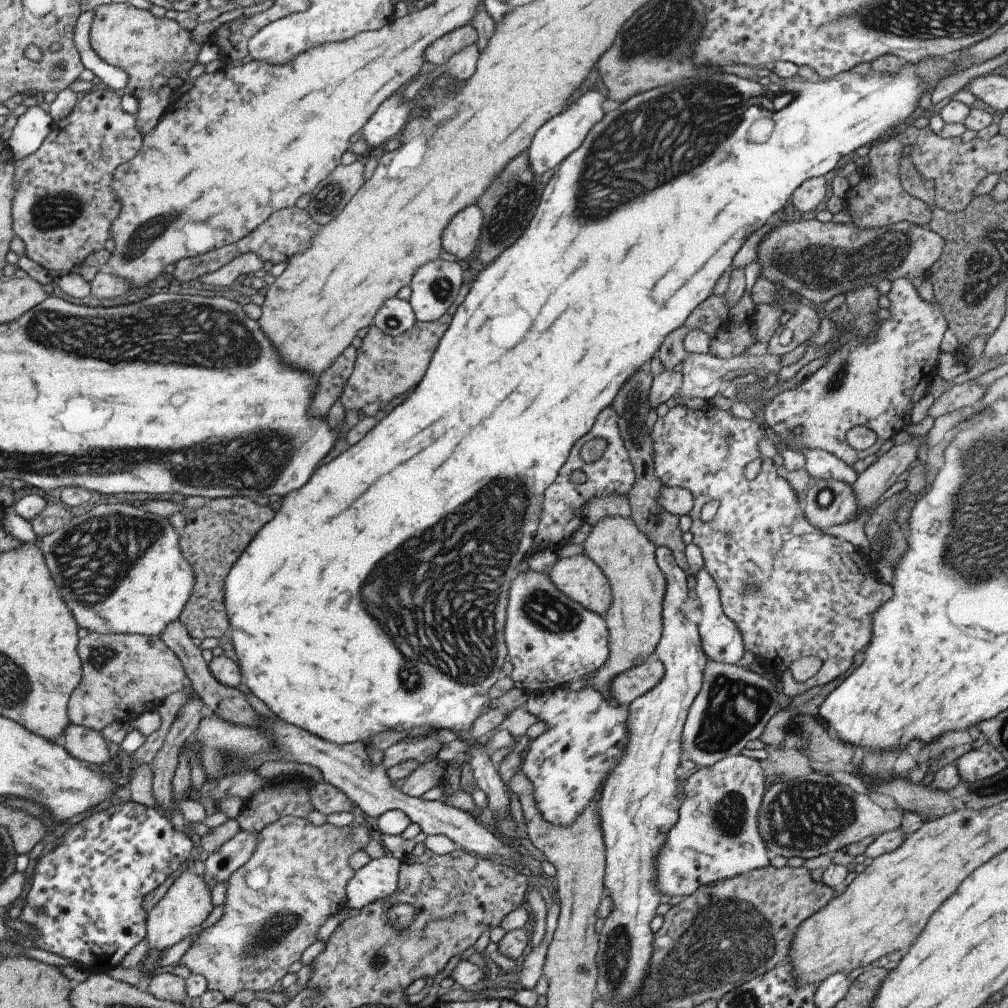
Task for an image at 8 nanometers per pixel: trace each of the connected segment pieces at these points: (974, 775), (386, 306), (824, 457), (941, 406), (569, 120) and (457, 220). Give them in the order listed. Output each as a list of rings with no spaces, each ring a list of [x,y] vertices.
[[[970,750],[963,752],[956,760],[955,770],[963,782],[972,782],[972,780],[982,780],[990,778],[993,774],[1002,771],[1007,766],[1007,760],[997,752],[982,752]]]
[[[396,297],[385,300],[371,318],[371,325],[382,334],[391,337],[407,332],[415,322],[408,302]]]
[[[801,446],[799,453],[804,457],[803,468],[809,477],[816,480],[819,478],[839,480],[849,486],[854,484],[857,475],[851,465],[847,465],[835,456],[823,450],[817,450],[817,448],[803,448]]]
[[[967,380],[963,384],[955,384],[950,388],[947,387],[938,399],[933,400],[933,404],[929,406],[926,415],[935,419],[959,410],[959,408],[975,406],[981,400],[985,390],[987,390],[987,387],[982,388],[974,380]]]
[[[585,92],[577,102],[573,102],[567,110],[563,110],[559,116],[551,118],[545,126],[541,126],[535,134],[535,138],[529,144],[529,170],[540,177],[543,172],[553,170],[559,162],[562,162],[571,152],[574,152],[583,142],[583,138],[603,118],[601,104],[606,97],[601,96],[599,92]]]
[[[474,204],[459,210],[453,220],[443,230],[441,248],[444,252],[457,257],[457,260],[469,258],[475,251],[475,244],[481,234],[483,214]]]

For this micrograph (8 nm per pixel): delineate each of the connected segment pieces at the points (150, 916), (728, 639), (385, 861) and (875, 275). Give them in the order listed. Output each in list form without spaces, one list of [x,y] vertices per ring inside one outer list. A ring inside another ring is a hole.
[[[194,857],[183,865],[182,872],[177,876],[175,882],[169,886],[166,894],[163,894],[161,900],[146,913],[145,942],[148,949],[137,967],[150,974],[143,980],[143,984],[161,970],[161,966],[157,964],[159,952],[180,943],[189,934],[195,934],[199,924],[207,918],[209,912],[214,908],[211,906],[211,886],[206,885],[203,878],[194,873],[193,863]]]
[[[701,568],[697,571],[694,577],[695,588],[692,595],[699,600],[699,612],[701,612],[701,622],[697,624],[700,646],[704,656],[714,662],[735,665],[745,652],[743,642],[739,630],[735,624],[725,617],[725,614],[720,610],[719,590],[715,586],[715,582],[709,577],[709,574]]]
[[[383,854],[355,870],[345,884],[345,903],[351,909],[361,909],[374,901],[389,897],[397,889],[397,874],[401,860]]]
[[[815,219],[793,220],[779,222],[756,248],[756,258],[760,270],[757,278],[767,278],[773,284],[781,284],[790,293],[798,293],[812,304],[826,303],[839,294],[847,294],[849,288],[871,284],[875,287],[878,280],[888,280],[890,283],[897,278],[917,278],[925,274],[931,264],[939,258],[944,241],[934,234],[927,225],[911,225],[906,221],[889,224],[885,227],[875,227],[868,230],[858,230],[851,224],[838,225],[833,222],[818,222]]]

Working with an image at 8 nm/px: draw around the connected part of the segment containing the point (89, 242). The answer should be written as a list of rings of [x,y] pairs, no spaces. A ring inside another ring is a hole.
[[[94,87],[91,91],[83,93],[78,102],[73,106],[73,109],[65,118],[61,118],[59,121],[53,121],[51,124],[51,130],[49,134],[45,136],[41,145],[33,154],[21,158],[21,160],[16,160],[13,166],[13,198],[11,198],[11,230],[14,235],[17,235],[19,239],[23,242],[23,252],[29,260],[38,264],[41,268],[47,270],[47,274],[63,274],[63,272],[69,272],[72,269],[75,270],[82,265],[84,259],[93,252],[102,251],[105,240],[109,239],[109,226],[111,222],[117,218],[119,214],[119,200],[117,196],[113,194],[111,190],[111,174],[113,170],[131,160],[133,156],[136,156],[141,149],[142,135],[136,130],[135,127],[135,116],[123,112],[120,106],[120,98],[117,94],[114,94],[111,89],[106,89],[104,87]]]

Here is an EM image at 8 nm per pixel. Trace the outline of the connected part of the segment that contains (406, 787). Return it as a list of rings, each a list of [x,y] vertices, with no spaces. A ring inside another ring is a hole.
[[[427,762],[419,765],[403,781],[399,788],[403,794],[409,797],[418,798],[423,793],[435,786],[441,785],[444,780],[445,768],[443,764]]]

